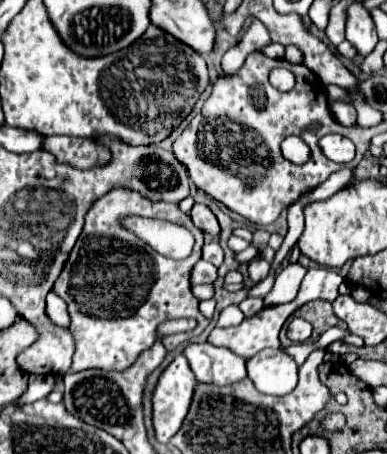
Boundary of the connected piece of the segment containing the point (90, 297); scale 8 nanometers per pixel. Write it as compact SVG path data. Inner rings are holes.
M118 187L102 195L88 211L84 229L58 277L54 283L56 295L60 295L70 313L70 331L76 339L76 353L72 361L72 371L84 369L106 369L106 371L124 371L128 369L142 351L150 349L156 341L156 327L166 319L192 317L198 321L198 327L192 333L180 333L164 337L162 343L166 351L174 351L178 345L200 335L208 319L198 309L198 299L190 291L190 271L200 261L200 249L204 243L202 231L198 231L190 215L182 213L178 205L164 201L150 201L140 193ZM128 215L166 219L170 223L186 227L194 239L194 251L184 261L168 259L144 241L140 241L132 231L124 229L120 219Z

